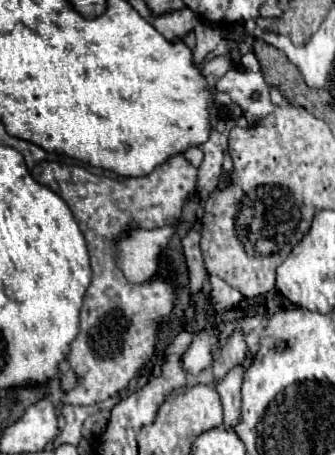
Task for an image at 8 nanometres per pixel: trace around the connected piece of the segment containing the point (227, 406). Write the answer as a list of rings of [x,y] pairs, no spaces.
[[[236,364],[228,370],[228,374],[216,384],[216,392],[222,398],[224,408],[224,426],[234,428],[234,422],[238,422],[240,414],[240,384],[242,384],[244,368],[242,364]]]

